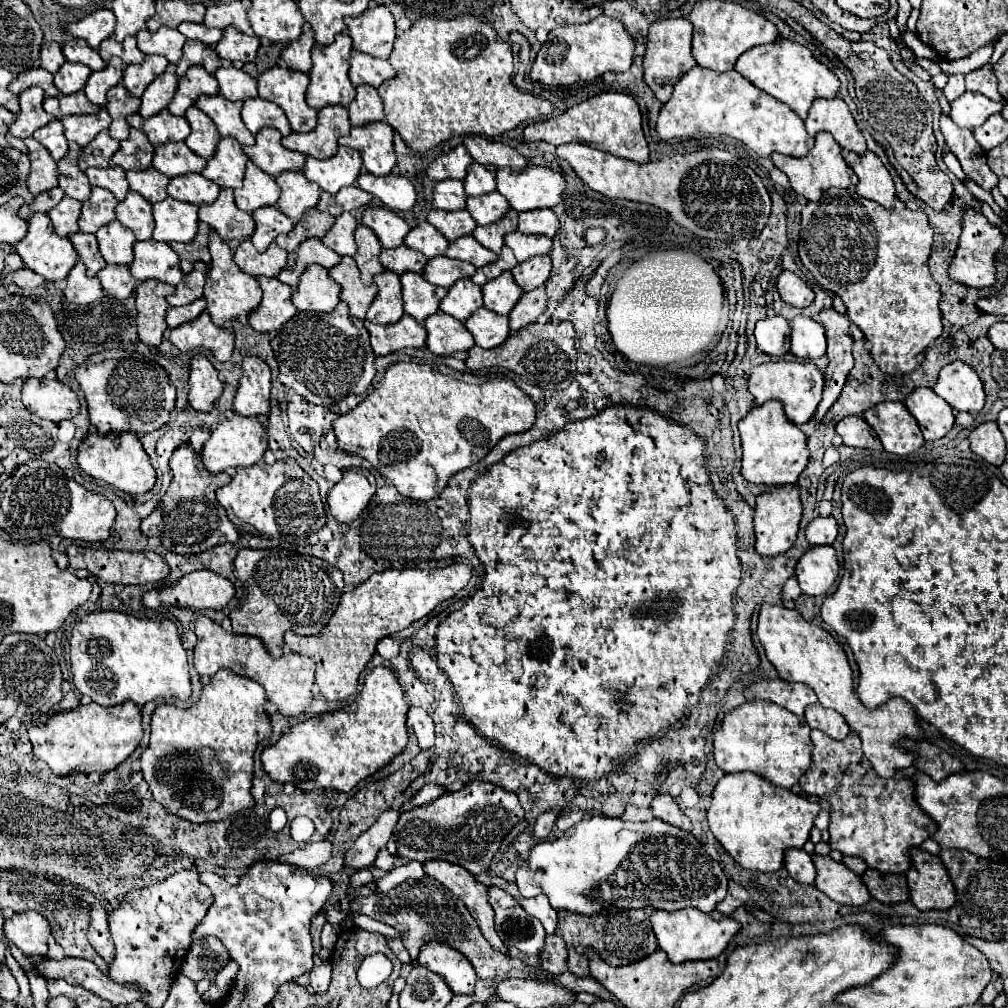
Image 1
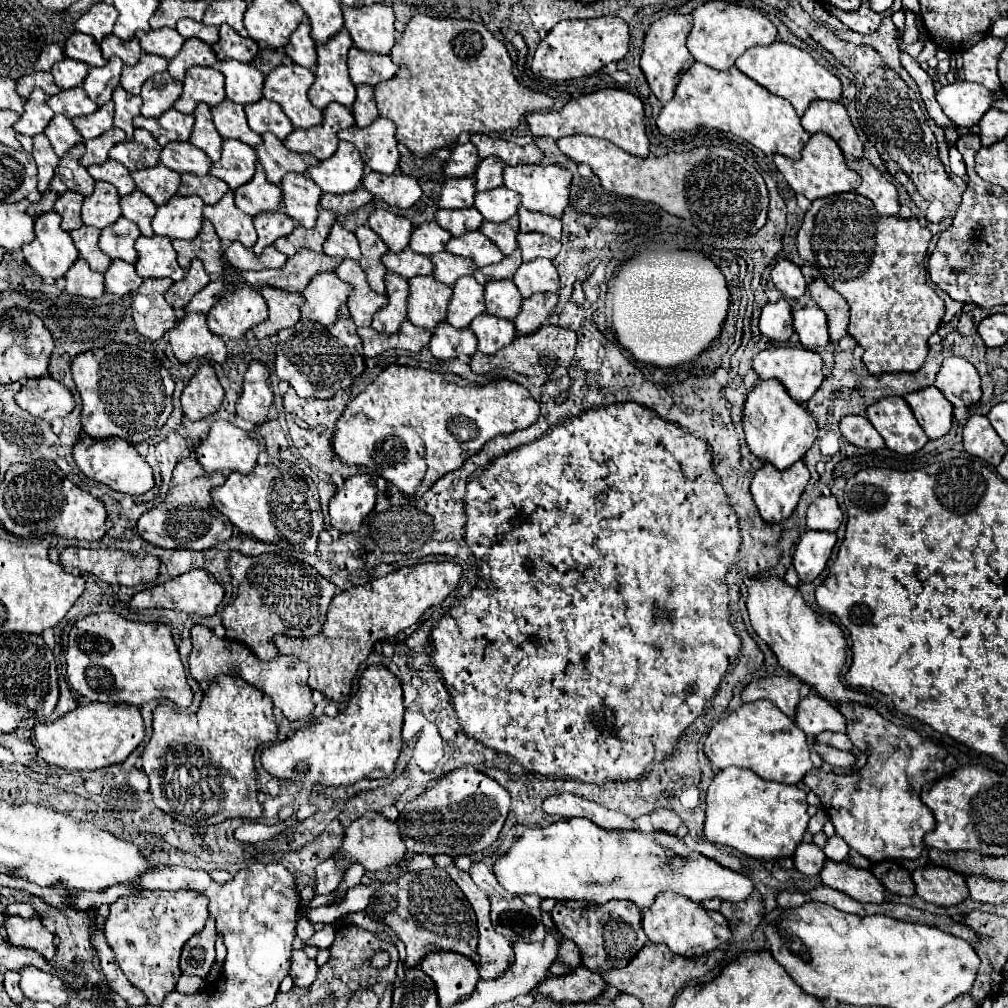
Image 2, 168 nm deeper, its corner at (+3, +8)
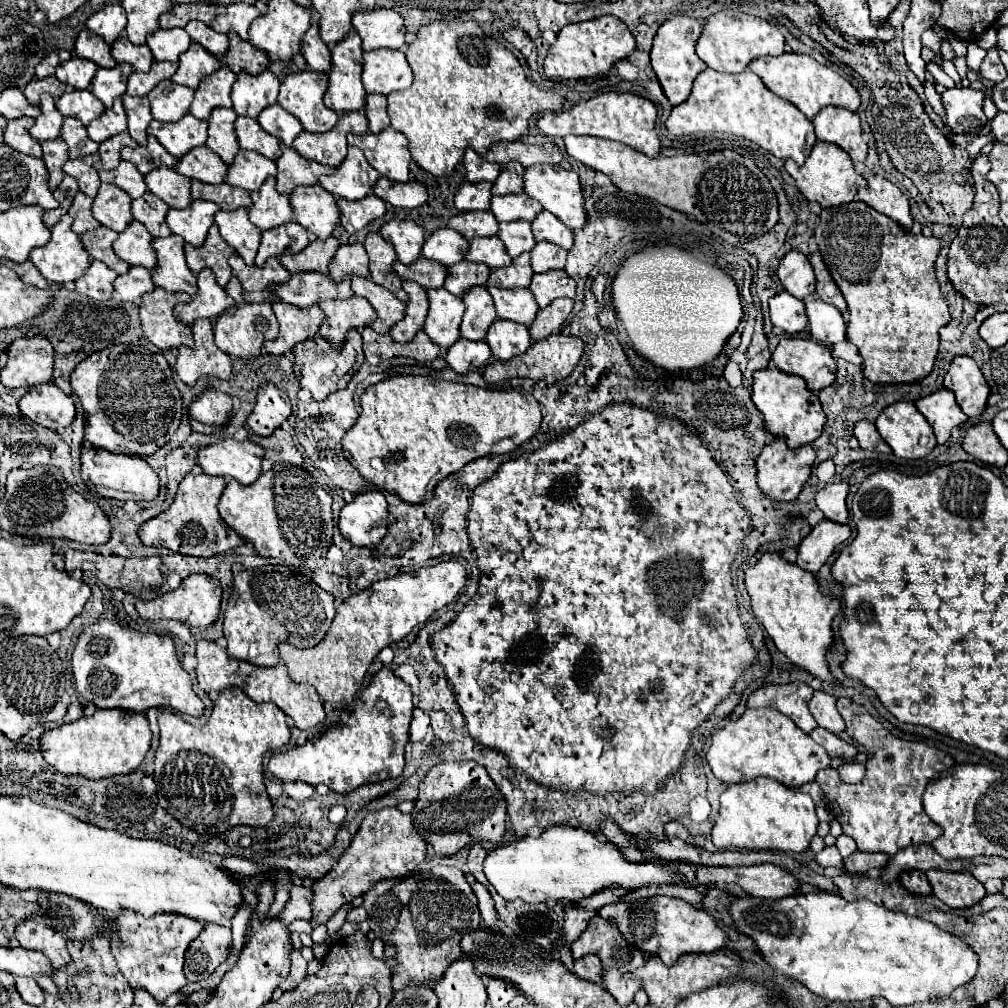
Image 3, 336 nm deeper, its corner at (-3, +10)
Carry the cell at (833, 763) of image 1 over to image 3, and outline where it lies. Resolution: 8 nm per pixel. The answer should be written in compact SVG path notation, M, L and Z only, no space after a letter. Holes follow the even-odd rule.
M838 699L838 711L846 723L846 733L854 737L868 753L866 775L860 783L850 785L838 773L824 769L816 775L816 783L824 791L836 821L842 825L844 835L852 837L864 853L894 855L908 845L932 843L942 835L940 827L928 819L922 807L922 791L926 783L940 771L954 765L952 757L944 751L928 747L918 741L904 741L890 735L864 707L850 699Z

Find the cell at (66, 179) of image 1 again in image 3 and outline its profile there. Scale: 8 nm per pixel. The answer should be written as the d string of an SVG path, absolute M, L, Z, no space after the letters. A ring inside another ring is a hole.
M88 155L80 159L70 159L68 163L64 163L64 173L72 175L78 181L80 191L86 193L88 197L94 197L100 187L100 177L98 177L98 171L94 169L94 163L98 159L100 159L98 155Z

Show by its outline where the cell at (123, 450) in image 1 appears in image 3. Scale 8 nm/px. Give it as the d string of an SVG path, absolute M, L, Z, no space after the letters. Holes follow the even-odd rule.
M84 447L82 449L82 467L80 477L86 487L102 497L118 499L118 501L152 501L158 497L158 475L156 471L140 457L126 457L108 453L104 449Z

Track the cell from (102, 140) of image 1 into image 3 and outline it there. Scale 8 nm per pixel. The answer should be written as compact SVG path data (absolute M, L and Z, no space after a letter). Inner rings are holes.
M120 133L114 135L114 139L106 139L104 143L100 143L100 169L116 169L120 163L120 151L122 147L136 147L138 143L128 135L128 133Z

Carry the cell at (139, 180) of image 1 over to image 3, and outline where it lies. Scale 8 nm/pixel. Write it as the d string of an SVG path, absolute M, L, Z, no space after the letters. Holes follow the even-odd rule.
M160 167L156 171L150 171L146 175L146 185L156 197L166 201L174 209L186 209L192 203L190 179L176 173L174 169Z

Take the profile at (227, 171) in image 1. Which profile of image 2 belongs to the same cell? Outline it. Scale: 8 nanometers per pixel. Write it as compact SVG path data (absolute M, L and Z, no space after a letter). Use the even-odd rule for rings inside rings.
M224 139L222 141L222 157L212 163L210 175L222 179L230 189L238 189L240 185L248 183L254 175L256 165L254 149L238 139Z

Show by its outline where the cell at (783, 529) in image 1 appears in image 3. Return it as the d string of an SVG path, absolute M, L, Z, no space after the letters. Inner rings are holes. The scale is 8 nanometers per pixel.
M774 437L774 441L762 449L762 453L760 453L758 461L756 461L760 489L764 493L768 493L776 501L792 501L792 499L796 499L802 485L810 477L810 467L814 463L814 459L816 459L816 453L814 453L812 445L790 449L784 443L784 437Z

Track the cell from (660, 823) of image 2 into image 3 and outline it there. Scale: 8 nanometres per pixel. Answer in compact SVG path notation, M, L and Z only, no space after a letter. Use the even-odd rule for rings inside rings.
M670 821L670 823L666 825L666 837L668 837L668 839L674 839L674 837L676 837L676 839L682 839L684 843L690 843L690 845L694 843L694 839L690 837L690 833L686 831L686 827L684 827L680 821Z

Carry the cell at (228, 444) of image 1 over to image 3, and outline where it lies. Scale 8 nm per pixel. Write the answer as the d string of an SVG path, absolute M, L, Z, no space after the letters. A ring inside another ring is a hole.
M220 439L198 451L198 465L206 475L230 477L242 485L250 485L260 477L260 461L264 449L250 439Z

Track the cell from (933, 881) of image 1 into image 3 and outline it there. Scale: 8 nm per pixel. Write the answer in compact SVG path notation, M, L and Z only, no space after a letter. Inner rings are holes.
M930 869L926 871L926 877L932 885L932 893L940 901L944 901L948 907L954 907L954 909L974 907L986 895L984 885L972 875L968 875L966 871L952 873L952 871L942 871L942 869Z

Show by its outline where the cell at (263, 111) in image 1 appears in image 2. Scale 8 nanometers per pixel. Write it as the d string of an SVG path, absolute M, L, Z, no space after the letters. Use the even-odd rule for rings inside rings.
M264 97L256 103L246 105L246 117L248 117L250 129L254 129L260 135L266 131L272 131L276 137L284 139L294 129L290 119L280 109L280 105Z

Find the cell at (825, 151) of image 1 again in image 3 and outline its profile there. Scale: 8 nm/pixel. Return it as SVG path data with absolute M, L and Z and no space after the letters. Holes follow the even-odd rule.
M816 143L812 153L808 155L806 163L800 167L796 165L792 159L788 159L784 163L786 171L794 177L796 187L800 189L800 193L808 199L808 201L816 201L820 203L820 207L840 207L844 203L852 203L858 189L866 185L864 177L860 177L854 167L852 167L852 159L848 159L848 155L844 155L844 151L840 151L838 147L832 147L830 143Z

